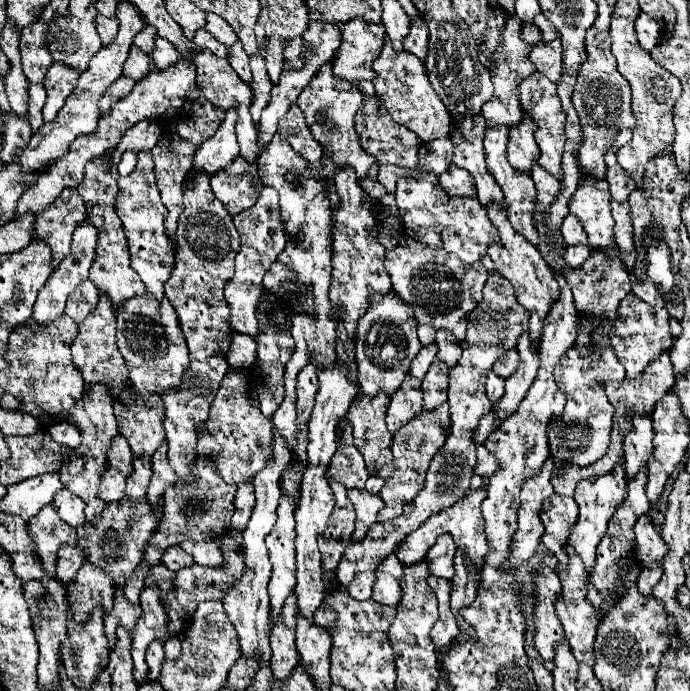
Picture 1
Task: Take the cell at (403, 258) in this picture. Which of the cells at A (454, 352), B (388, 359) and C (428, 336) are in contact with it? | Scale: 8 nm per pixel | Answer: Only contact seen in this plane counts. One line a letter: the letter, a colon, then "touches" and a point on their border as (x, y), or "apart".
A: touches (450, 333)
B: touches (406, 303)
C: touches (429, 324)

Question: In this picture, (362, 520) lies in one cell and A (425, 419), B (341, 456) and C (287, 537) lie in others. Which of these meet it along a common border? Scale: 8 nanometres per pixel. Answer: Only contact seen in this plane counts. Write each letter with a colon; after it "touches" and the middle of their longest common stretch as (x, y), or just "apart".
A: touches (383, 505)
B: touches (356, 488)
C: apart

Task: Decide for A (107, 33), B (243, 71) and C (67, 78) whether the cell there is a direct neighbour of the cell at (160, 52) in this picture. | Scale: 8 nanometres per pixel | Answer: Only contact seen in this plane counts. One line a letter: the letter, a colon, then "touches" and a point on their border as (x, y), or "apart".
A: apart
B: apart
C: apart

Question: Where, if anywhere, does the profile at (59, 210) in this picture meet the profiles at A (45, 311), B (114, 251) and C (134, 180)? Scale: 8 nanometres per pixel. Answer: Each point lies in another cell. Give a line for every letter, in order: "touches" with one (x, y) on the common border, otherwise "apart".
A: touches (70, 244)
B: touches (83, 202)
C: apart

